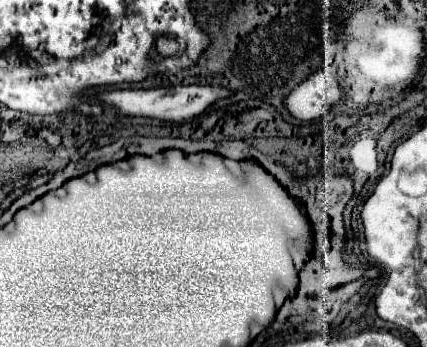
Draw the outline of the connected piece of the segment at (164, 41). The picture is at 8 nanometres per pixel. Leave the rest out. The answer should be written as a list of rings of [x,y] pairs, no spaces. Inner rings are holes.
[[[165,35],[157,37],[155,46],[161,57],[169,57],[169,55],[177,55],[179,53],[179,45],[176,40]]]

